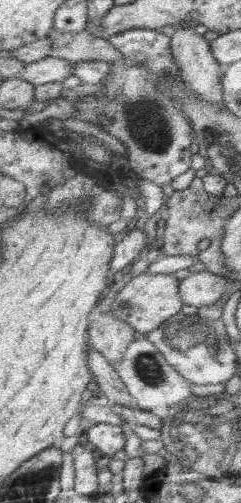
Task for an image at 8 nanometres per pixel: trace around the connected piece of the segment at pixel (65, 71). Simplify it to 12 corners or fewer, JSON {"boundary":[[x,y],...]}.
{"boundary":[[46,57],[27,63],[17,74],[32,84],[61,82],[73,75],[73,63]]}

